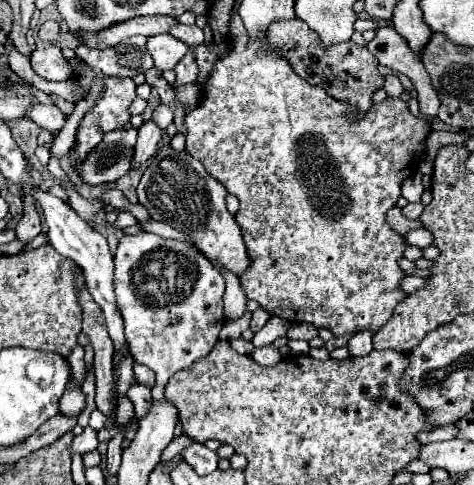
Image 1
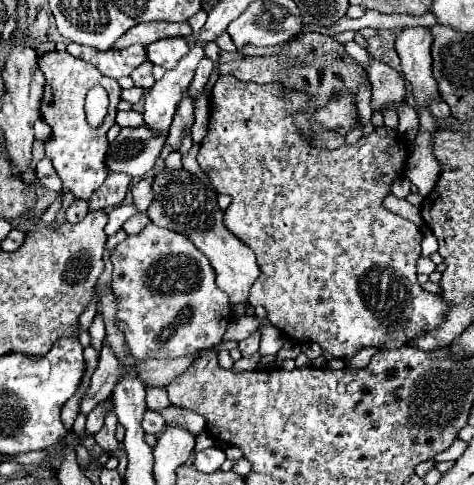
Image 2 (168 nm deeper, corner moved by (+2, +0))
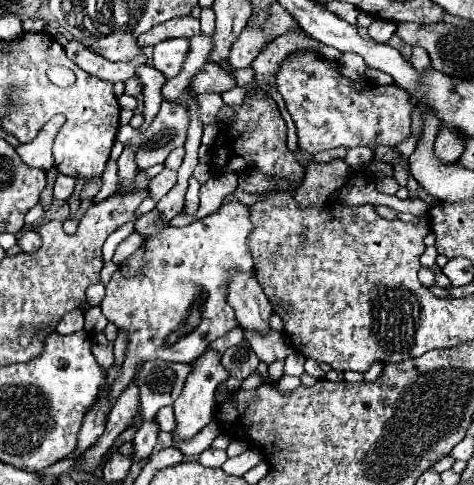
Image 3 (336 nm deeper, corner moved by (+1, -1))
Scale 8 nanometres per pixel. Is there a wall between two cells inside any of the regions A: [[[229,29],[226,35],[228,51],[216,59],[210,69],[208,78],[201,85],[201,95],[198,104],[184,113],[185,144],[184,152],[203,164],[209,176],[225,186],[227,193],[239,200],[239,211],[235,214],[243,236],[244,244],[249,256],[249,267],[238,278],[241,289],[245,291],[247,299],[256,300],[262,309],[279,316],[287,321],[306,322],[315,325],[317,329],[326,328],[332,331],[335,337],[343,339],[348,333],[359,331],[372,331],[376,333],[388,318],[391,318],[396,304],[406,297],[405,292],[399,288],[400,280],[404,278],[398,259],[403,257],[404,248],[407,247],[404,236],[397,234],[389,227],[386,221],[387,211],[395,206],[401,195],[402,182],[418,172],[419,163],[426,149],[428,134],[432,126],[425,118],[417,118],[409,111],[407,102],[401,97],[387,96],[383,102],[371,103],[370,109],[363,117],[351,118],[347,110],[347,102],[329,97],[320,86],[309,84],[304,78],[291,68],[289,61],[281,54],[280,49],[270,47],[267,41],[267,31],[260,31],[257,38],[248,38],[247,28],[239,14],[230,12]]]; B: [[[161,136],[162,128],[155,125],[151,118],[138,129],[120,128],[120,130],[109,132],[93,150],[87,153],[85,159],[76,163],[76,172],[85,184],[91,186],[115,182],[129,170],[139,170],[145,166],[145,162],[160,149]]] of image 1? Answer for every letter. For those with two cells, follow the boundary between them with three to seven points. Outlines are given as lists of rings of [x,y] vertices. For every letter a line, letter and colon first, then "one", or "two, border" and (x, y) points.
A: one
B: two, border (138, 129), (131, 154), (130, 169)

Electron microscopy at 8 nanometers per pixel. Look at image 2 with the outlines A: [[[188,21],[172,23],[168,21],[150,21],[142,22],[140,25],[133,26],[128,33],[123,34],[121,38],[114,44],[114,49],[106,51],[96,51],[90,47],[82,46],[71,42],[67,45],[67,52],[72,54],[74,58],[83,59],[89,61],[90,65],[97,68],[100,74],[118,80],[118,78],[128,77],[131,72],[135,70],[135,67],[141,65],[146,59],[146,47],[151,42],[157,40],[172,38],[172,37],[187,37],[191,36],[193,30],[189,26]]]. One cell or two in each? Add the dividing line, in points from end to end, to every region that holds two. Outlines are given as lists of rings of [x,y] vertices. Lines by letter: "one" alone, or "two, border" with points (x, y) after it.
A: two, border (145, 47), (140, 43), (134, 43), (123, 48), (114, 49)

